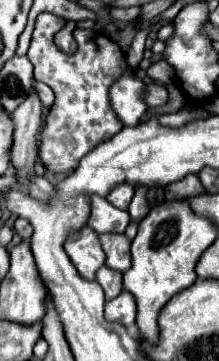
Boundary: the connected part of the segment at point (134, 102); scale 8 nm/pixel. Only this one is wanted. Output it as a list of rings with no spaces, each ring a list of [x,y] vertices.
[[[128,66],[124,74],[110,88],[110,106],[124,126],[136,126],[146,112],[146,104],[140,100],[144,82],[136,78],[134,70]]]

